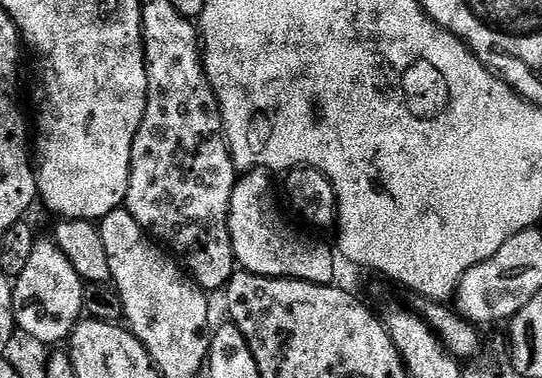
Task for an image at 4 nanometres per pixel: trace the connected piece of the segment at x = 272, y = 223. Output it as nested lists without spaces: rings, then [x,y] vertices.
[[[247,171],[236,180],[233,187],[233,195],[231,196],[231,206],[229,207],[229,235],[233,243],[233,255],[237,262],[238,268],[244,273],[252,273],[253,275],[261,275],[262,277],[289,277],[292,281],[308,281],[309,283],[317,283],[318,285],[334,285],[337,278],[335,278],[335,257],[337,261],[337,253],[334,248],[331,249],[323,241],[310,241],[307,237],[302,237],[289,222],[283,218],[283,213],[279,210],[279,201],[275,198],[275,189],[271,186],[272,174],[267,171]]]

